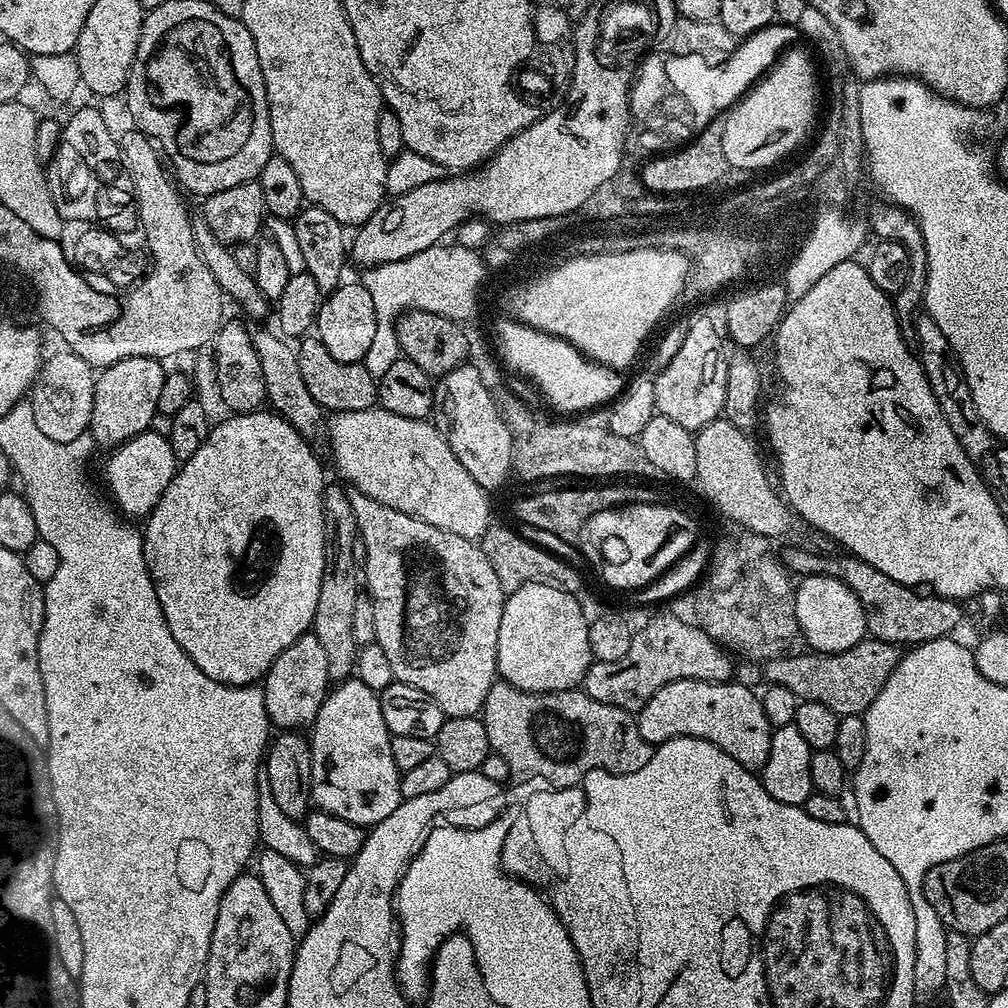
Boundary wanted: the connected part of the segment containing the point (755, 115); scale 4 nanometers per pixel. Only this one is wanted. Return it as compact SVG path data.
M792 46L780 53L776 63L736 101L723 117L722 151L726 153L729 169L768 168L788 156L804 140L812 119L816 116L816 68L812 60L800 49Z

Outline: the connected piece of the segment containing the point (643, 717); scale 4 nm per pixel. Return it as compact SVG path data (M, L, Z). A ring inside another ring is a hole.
M679 680L662 686L642 706L636 716L638 734L653 746L679 736L689 736L710 742L721 748L743 768L763 769L770 758L770 738L773 726L762 710L759 695L753 689L735 682L711 684L705 680Z

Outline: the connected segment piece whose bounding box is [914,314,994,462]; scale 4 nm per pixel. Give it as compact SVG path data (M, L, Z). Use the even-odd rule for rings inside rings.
M926 314L916 317L916 342L915 351L922 370L926 374L926 382L930 382L930 390L946 418L946 426L954 430L954 438L962 446L962 450L968 452L968 457L973 462L981 462L992 452L993 434L982 422L982 414L978 414L978 406L974 406L974 394L964 377L964 371L960 365L960 359L954 354L946 334L938 330L938 322Z

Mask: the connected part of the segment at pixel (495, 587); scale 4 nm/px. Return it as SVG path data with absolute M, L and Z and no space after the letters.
M349 487L347 493L350 498L350 506L354 506L358 538L365 546L362 580L366 585L367 595L371 596L374 602L375 643L378 646L382 646L382 651L386 653L386 659L390 661L393 681L414 686L426 693L430 698L434 698L436 705L444 711L445 717L466 718L467 716L480 716L484 711L486 694L490 694L493 684L497 683L498 680L496 671L498 622L502 622L502 610L506 599L506 593L498 582L498 574L494 574L494 566L490 566L490 558L486 558L486 554L475 540L467 540L458 534L450 534L446 530L438 530L438 526L430 526L430 522L422 522L418 518L402 514L382 502L374 502L374 498L362 494L354 487Z

